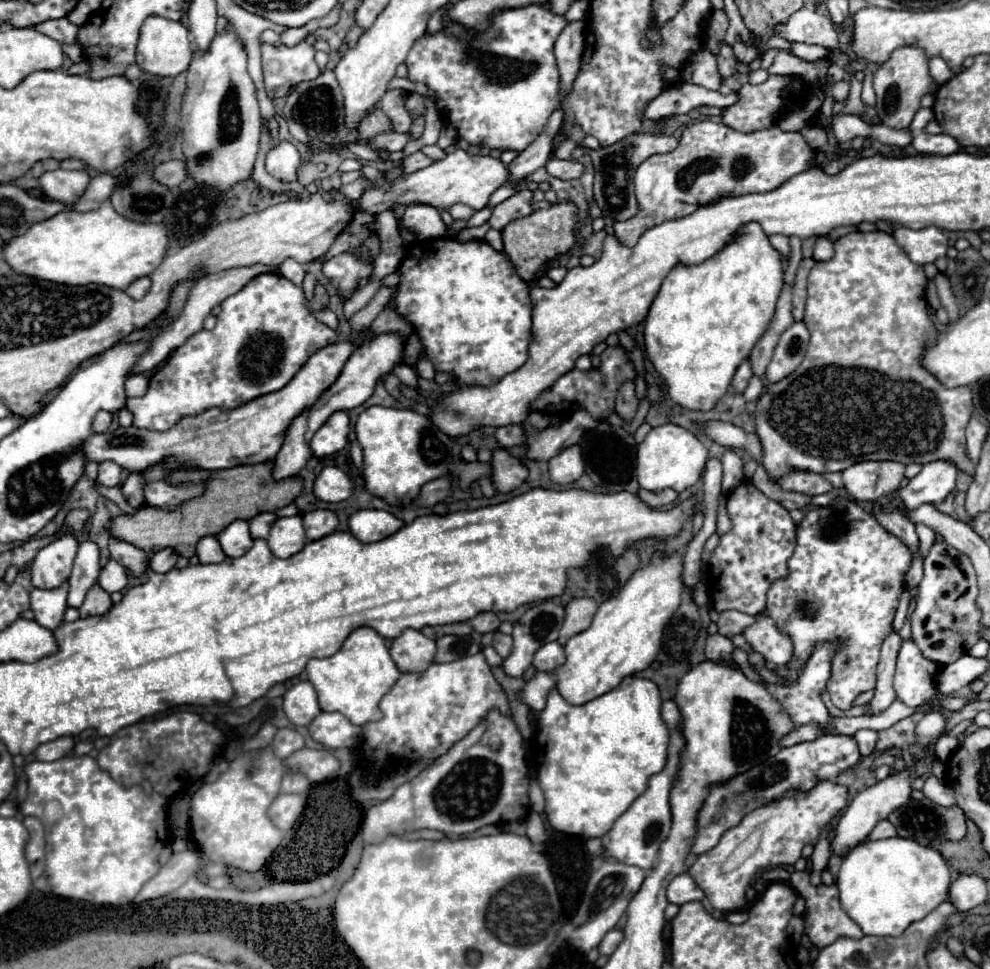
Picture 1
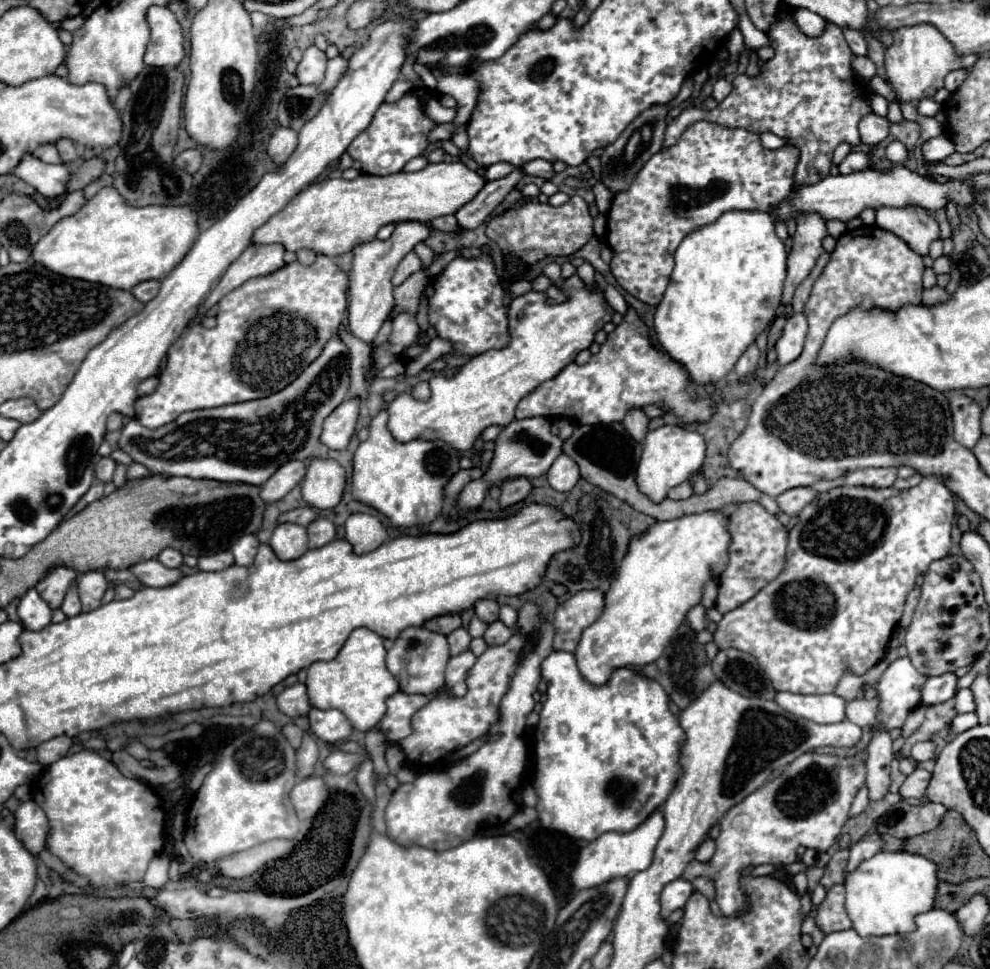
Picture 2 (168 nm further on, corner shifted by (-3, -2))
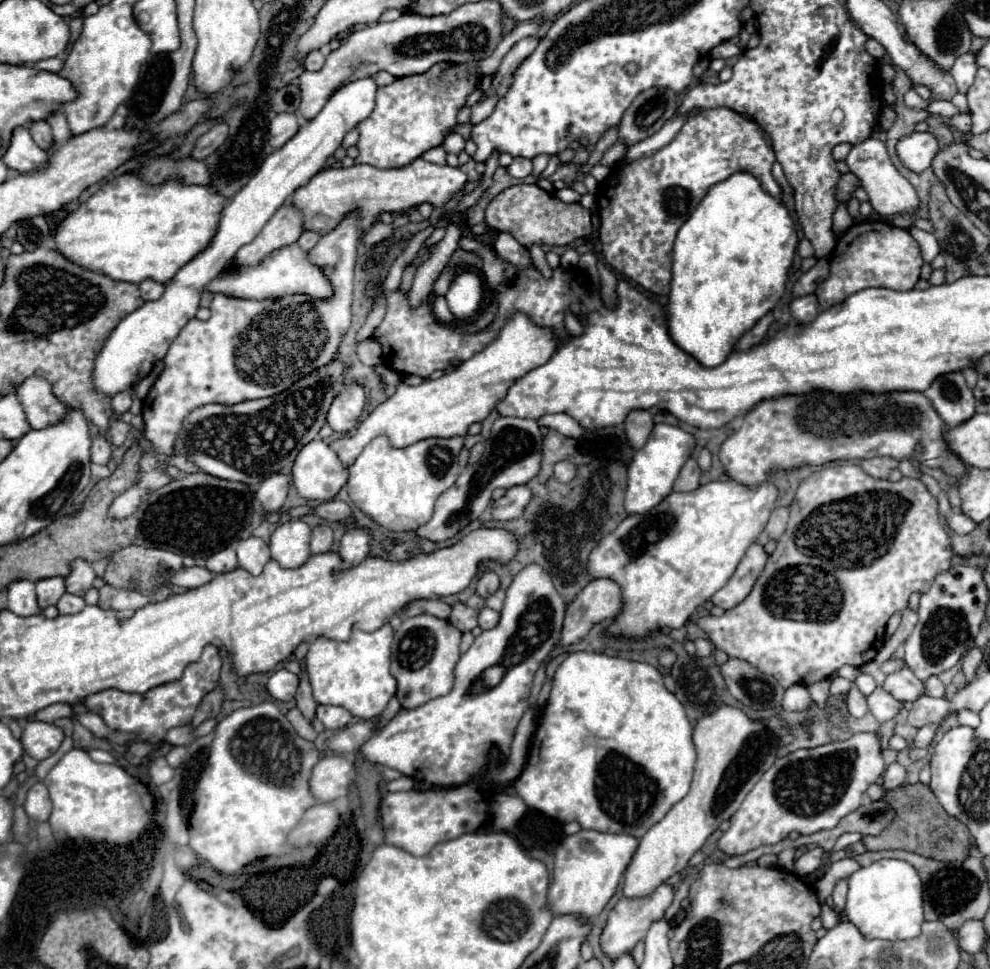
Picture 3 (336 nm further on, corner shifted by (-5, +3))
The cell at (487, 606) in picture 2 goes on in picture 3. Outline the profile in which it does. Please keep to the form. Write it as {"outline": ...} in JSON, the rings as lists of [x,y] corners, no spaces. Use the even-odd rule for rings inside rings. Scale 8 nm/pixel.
{"outline":[[[487,570],[487,572],[479,574],[479,578],[477,578],[477,594],[481,598],[493,594],[497,588],[499,588],[499,578],[497,578],[497,574],[493,570]]]}

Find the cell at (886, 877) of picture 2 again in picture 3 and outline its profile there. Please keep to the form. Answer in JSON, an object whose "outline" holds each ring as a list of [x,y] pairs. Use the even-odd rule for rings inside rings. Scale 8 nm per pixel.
{"outline":[[[877,860],[849,876],[845,916],[865,938],[909,940],[921,934],[923,892],[915,868],[905,860]]]}

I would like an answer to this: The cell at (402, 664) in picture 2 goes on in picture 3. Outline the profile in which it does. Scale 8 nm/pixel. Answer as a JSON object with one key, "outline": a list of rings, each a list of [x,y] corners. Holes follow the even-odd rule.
{"outline":[[[429,614],[403,620],[391,646],[391,674],[397,680],[397,698],[403,708],[417,708],[451,692],[455,682],[455,666],[461,658],[459,644],[461,632],[447,620]]]}

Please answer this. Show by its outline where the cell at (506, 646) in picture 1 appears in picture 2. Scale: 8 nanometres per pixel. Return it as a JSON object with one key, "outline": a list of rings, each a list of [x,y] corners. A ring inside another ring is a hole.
{"outline":[[[495,621],[487,627],[483,639],[487,641],[487,645],[505,645],[511,639],[513,631],[509,627],[505,627],[501,621]]]}

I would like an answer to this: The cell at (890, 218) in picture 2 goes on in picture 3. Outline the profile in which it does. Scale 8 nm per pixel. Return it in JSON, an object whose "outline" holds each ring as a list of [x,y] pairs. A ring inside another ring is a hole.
{"outline":[[[869,138],[861,144],[855,144],[851,148],[849,156],[845,158],[845,164],[861,180],[861,186],[867,192],[869,202],[877,214],[881,214],[883,218],[889,218],[893,214],[915,214],[915,210],[919,206],[919,198],[915,194],[915,188],[895,170],[893,162],[889,160],[887,148],[879,138]]]}

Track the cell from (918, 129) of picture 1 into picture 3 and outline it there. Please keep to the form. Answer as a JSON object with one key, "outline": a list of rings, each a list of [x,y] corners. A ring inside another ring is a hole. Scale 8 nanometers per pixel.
{"outline":[[[913,132],[899,138],[897,156],[911,172],[923,172],[929,168],[933,156],[939,152],[939,142],[929,132]]]}

